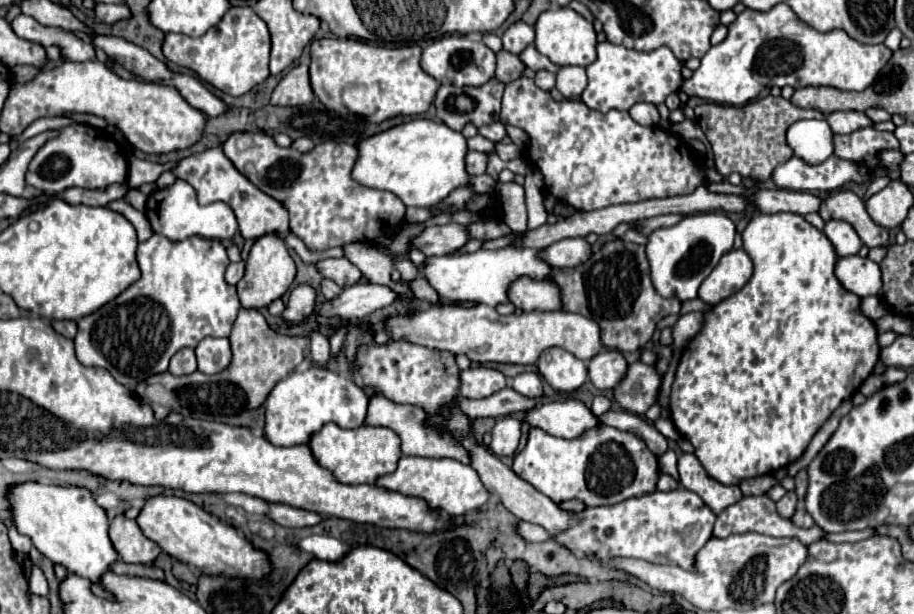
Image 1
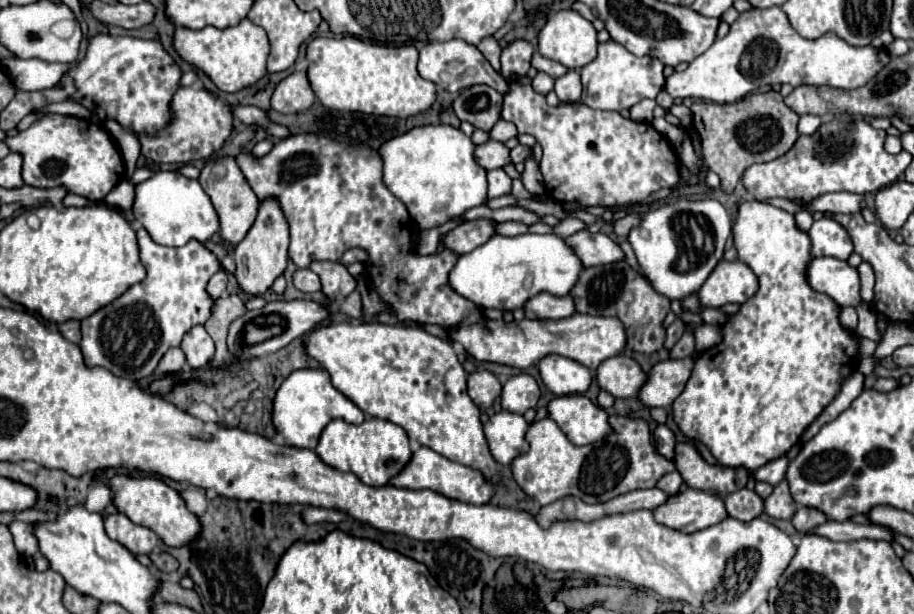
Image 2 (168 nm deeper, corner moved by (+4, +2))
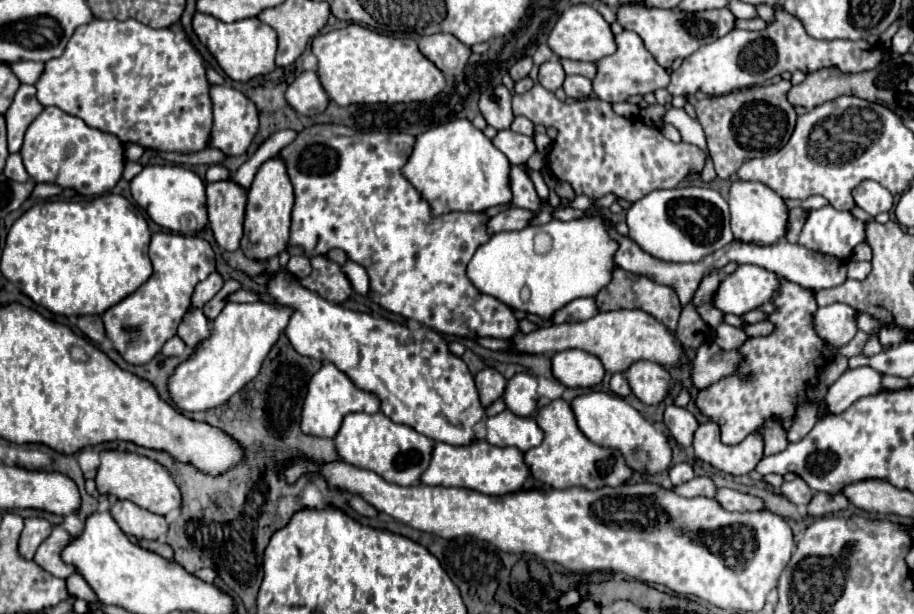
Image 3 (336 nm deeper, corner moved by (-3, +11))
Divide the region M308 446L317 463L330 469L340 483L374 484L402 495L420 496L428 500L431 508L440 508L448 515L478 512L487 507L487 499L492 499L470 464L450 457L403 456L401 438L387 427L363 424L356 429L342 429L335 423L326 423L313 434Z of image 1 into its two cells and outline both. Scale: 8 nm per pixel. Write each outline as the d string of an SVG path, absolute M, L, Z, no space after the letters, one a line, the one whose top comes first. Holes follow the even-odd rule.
M326 423L313 434L308 446L317 463L330 469L340 483L374 484L377 479L393 473L403 456L401 438L393 429L363 424L356 429L342 429L335 423Z
M402 456L393 473L377 479L378 485L388 491L396 491L402 495L420 496L428 500L431 508L440 508L448 515L462 516L485 509L487 499L492 499L489 491L481 483L477 471L470 464L461 463L450 457L429 458L419 456Z

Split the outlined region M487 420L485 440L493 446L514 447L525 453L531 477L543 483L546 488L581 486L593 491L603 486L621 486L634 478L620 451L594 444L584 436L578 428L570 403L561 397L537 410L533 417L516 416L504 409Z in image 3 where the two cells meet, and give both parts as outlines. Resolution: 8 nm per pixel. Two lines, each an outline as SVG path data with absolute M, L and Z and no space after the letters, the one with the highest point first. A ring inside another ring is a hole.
M557 398L550 404L537 410L536 424L543 432L540 446L530 448L525 453L525 462L530 468L531 477L543 483L546 488L564 489L581 486L588 490L597 490L603 486L621 486L634 478L620 451L605 448L588 440L576 423L570 403Z
M510 410L487 419L487 436L489 444L500 447L514 447L523 453L530 448L540 446L543 439L543 432L535 417L516 416Z

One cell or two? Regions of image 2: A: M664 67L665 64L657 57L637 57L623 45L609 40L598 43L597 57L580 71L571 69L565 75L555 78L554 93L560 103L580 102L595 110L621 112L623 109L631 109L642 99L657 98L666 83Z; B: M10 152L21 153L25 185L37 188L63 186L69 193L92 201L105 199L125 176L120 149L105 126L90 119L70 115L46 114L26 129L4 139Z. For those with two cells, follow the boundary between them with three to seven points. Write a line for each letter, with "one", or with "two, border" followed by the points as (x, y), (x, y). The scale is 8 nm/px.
A: two, border (579, 71), (581, 82), (580, 101)
B: one

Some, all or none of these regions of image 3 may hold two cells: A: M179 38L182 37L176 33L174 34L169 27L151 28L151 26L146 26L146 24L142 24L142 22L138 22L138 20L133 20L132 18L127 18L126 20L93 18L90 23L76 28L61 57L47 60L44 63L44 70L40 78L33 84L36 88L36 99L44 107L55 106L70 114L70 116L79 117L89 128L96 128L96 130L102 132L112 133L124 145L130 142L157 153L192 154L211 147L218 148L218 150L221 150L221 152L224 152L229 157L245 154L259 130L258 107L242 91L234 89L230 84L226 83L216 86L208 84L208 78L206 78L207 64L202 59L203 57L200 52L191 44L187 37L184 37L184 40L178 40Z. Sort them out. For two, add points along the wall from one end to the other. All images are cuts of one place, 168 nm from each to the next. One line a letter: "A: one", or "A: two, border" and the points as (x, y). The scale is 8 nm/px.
A: two, border (211, 86), (208, 89), (208, 95), (212, 104), (212, 124), (208, 141), (211, 146)

